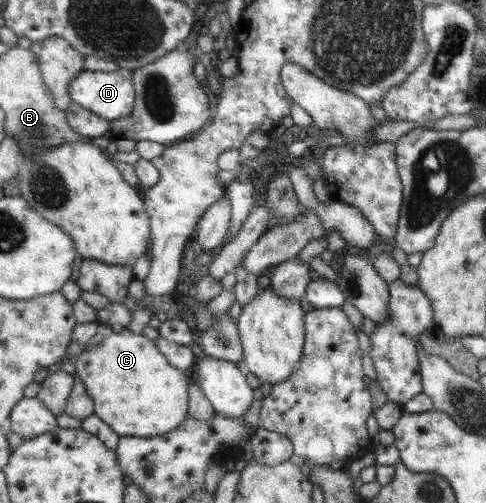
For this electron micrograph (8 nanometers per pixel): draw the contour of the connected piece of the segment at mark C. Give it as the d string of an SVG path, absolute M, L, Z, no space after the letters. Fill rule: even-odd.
M123 329L104 338L98 345L81 352L71 364L70 369L86 386L94 400L95 415L100 416L120 436L154 437L167 434L184 422L190 412L190 384L193 374L182 371L169 362L168 356L161 352L156 341L147 336L133 334Z

